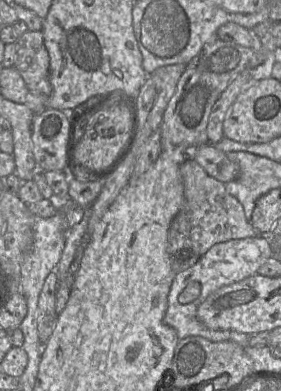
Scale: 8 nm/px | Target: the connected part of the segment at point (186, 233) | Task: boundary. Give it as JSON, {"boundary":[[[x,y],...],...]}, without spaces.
{"boundary":[[[187,157],[179,169],[184,201],[170,224],[167,239],[167,251],[176,273],[193,266],[217,243],[262,235],[247,220],[242,204],[226,191],[225,184],[209,176],[194,159]]]}

